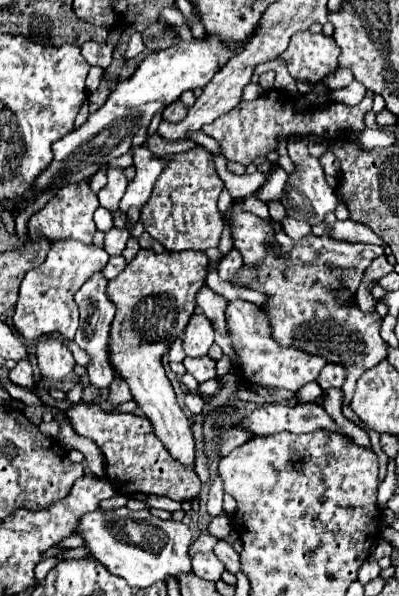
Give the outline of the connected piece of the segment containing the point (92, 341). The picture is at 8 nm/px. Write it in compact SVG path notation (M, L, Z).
M96 272L90 280L86 280L86 284L78 290L78 296L76 298L76 304L80 308L80 328L74 336L74 342L90 356L90 364L88 364L88 376L90 376L90 382L96 386L96 388L108 388L112 378L114 378L114 370L110 366L110 360L108 360L108 332L110 332L110 322L114 318L114 304L106 298L106 278L102 276L102 272Z

